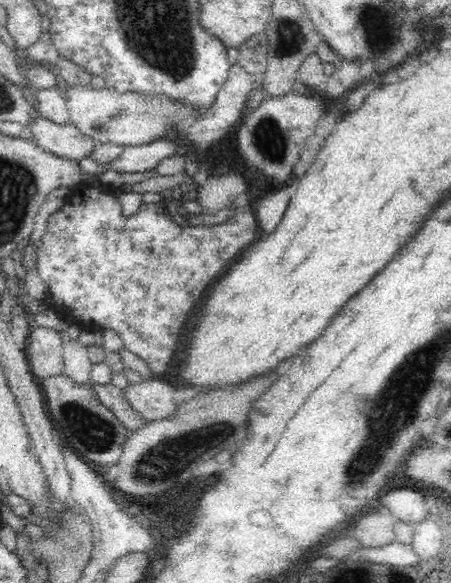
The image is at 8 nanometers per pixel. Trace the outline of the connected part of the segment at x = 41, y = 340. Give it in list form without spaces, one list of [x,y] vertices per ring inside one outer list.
[[[31,327],[26,339],[25,355],[34,381],[40,383],[64,373],[63,339],[58,331]]]

